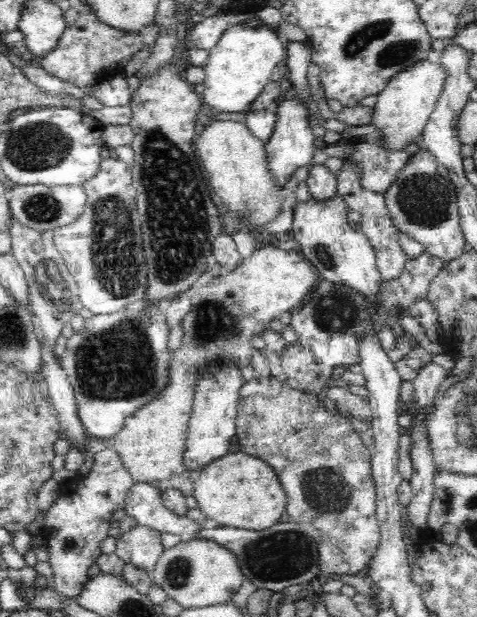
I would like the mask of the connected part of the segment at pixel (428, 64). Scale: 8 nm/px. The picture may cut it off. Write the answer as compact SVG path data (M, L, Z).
M441 55L421 57L401 67L397 73L389 77L383 91L379 91L377 95L371 122L377 129L384 132L385 141L383 142L386 142L386 145L399 149L405 143L417 141L417 137L421 135L425 123L443 94L448 77L449 70L442 62Z

